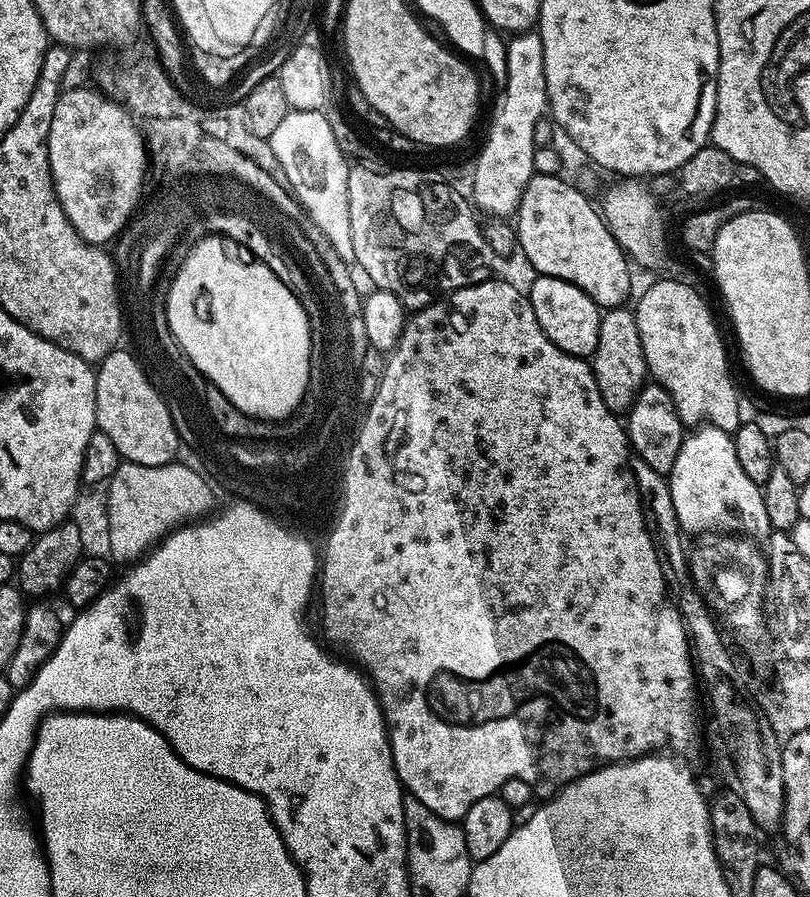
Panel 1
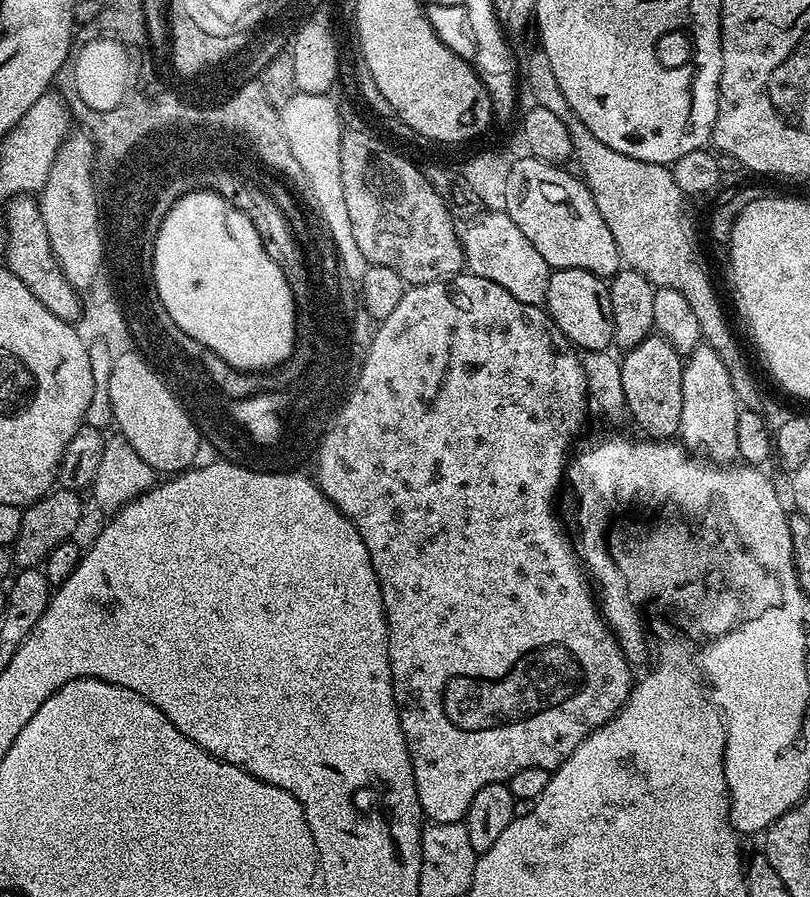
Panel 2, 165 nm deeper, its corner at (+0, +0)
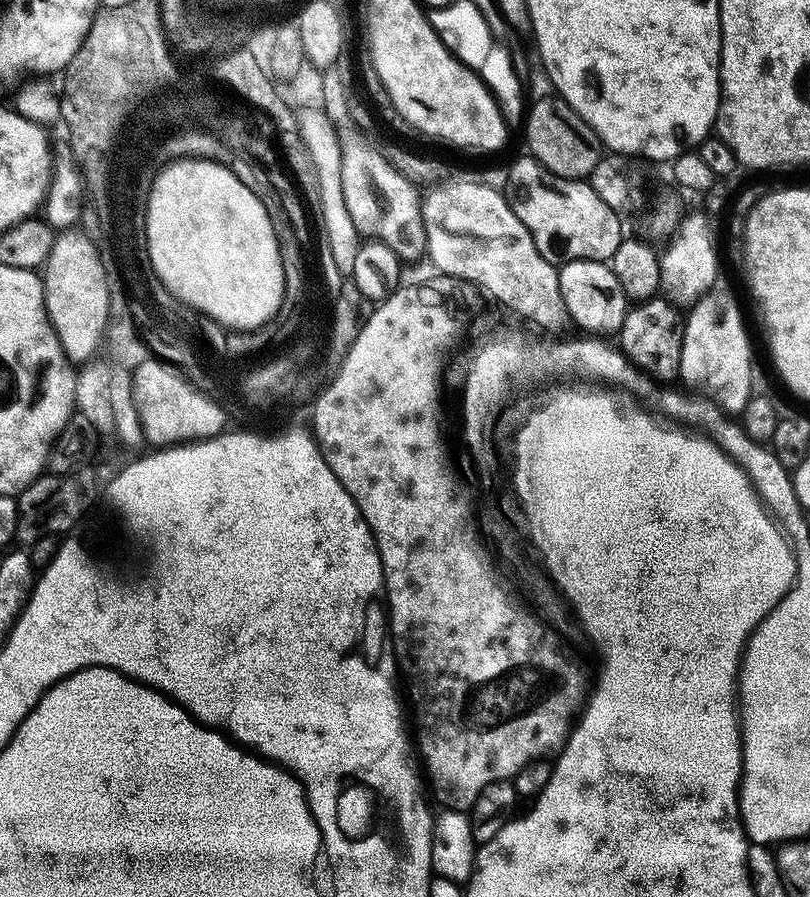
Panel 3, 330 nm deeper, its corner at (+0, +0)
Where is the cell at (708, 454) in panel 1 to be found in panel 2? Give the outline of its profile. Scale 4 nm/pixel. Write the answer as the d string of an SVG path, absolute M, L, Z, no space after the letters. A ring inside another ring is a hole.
M696 348L687 357L682 374L682 422L678 440L689 453L701 452L716 462L732 462L738 457L738 403L730 374L714 349Z

